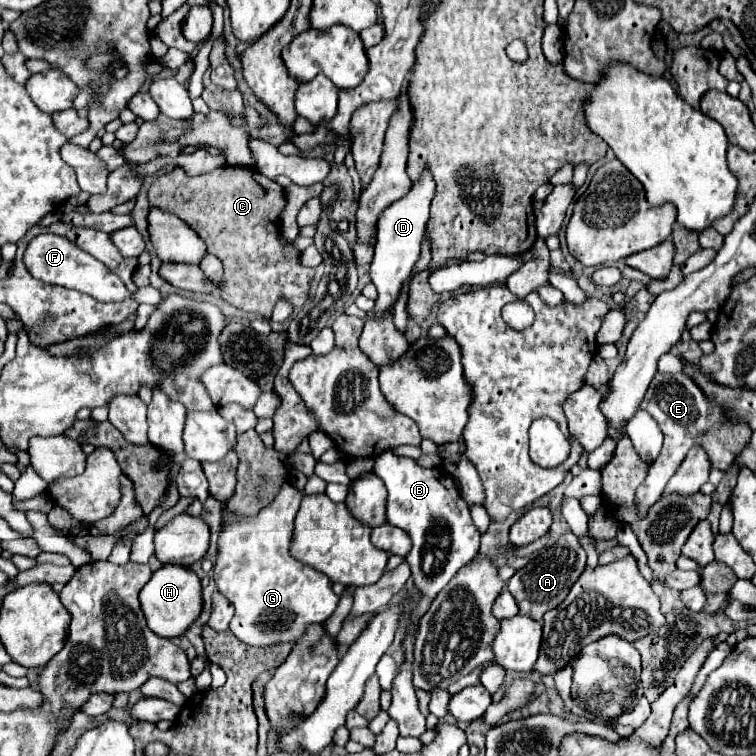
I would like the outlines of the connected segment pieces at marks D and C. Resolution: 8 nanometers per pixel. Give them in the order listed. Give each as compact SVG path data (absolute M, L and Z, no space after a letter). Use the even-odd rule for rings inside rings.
M422 173L420 181L412 185L410 193L398 201L394 201L390 207L386 207L376 223L376 251L374 259L370 263L370 279L376 285L378 297L374 305L374 317L382 319L384 315L394 311L394 303L400 297L402 285L408 281L412 267L416 265L420 257L420 243L424 239L424 225L428 221L430 213L430 201L434 197L434 181L430 173Z
M174 167L172 171L160 175L148 191L148 199L152 207L158 207L160 211L174 213L182 221L186 221L208 245L208 253L214 253L224 263L224 277L222 277L222 299L232 303L234 307L262 315L264 319L272 317L272 311L280 299L286 299L292 303L294 309L300 309L308 301L308 289L310 281L314 277L314 269L304 269L298 263L298 251L292 247L286 247L278 241L278 217L282 213L282 207L286 205L284 189L274 183L272 179L264 177L264 187L256 181L256 171L250 167L238 169L238 167L218 167L210 173L188 177L182 167Z

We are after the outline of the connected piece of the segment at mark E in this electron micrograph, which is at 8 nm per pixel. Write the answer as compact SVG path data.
M656 373L640 407L654 417L654 421L664 433L662 453L654 461L654 465L650 465L644 483L636 489L634 503L640 517L646 517L646 511L658 501L668 479L676 473L682 459L692 447L702 447L710 459L710 465L726 471L734 463L738 453L748 445L752 435L748 423L732 421L726 411L718 403L710 401L706 393L698 389L696 381L690 379L686 373Z

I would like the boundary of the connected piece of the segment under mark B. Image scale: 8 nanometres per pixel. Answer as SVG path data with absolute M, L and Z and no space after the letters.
M386 451L376 457L374 473L384 481L388 489L386 521L408 531L412 539L412 551L406 555L406 563L412 569L414 585L422 593L422 599L410 615L412 623L416 623L418 617L426 613L436 593L450 583L462 565L478 555L480 531L474 525L468 505L448 471L440 467L428 469L418 465L418 461L412 457L396 457L394 453Z

